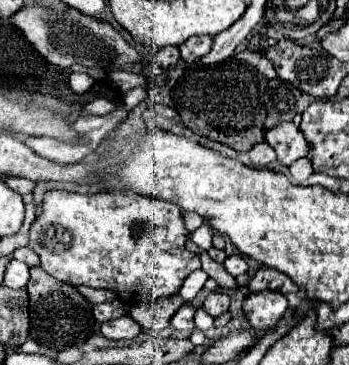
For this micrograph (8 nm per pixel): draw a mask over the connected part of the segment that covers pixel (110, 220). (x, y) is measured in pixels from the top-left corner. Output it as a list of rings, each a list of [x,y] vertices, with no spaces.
[[[46,190],[42,214],[30,228],[30,246],[40,256],[42,268],[54,278],[72,286],[106,288],[134,306],[156,298],[178,294],[186,276],[200,268],[200,256],[186,250],[188,230],[180,218],[178,206],[160,198],[146,198],[130,190],[78,194],[68,190]]]

